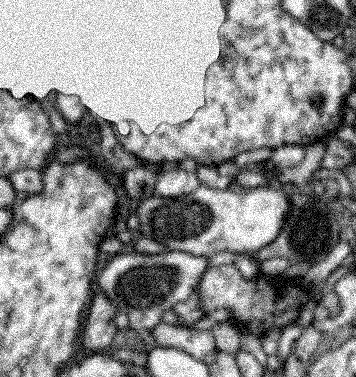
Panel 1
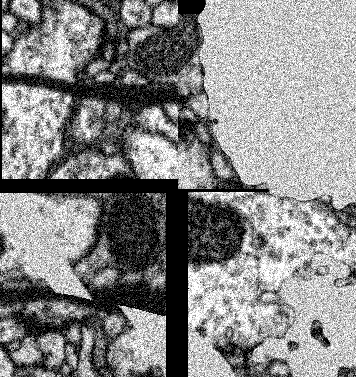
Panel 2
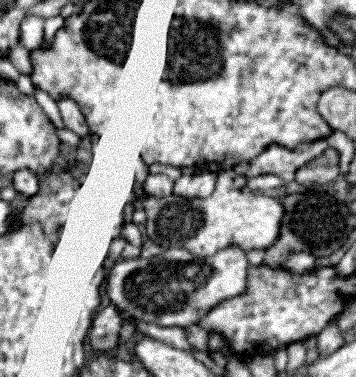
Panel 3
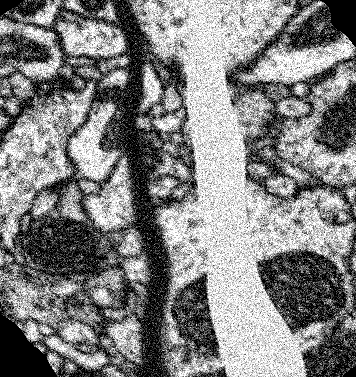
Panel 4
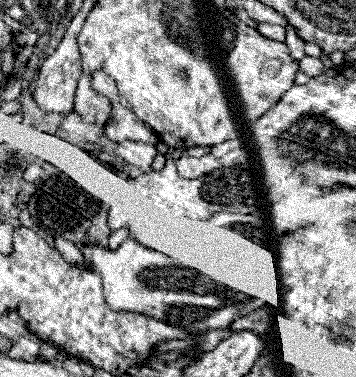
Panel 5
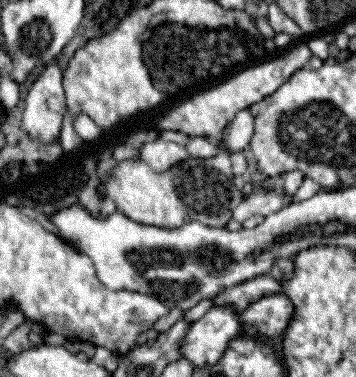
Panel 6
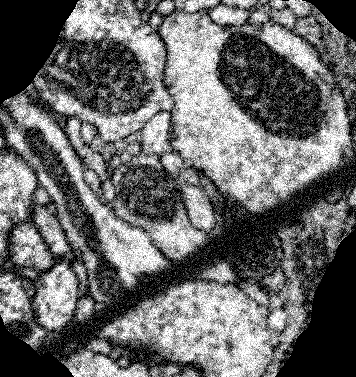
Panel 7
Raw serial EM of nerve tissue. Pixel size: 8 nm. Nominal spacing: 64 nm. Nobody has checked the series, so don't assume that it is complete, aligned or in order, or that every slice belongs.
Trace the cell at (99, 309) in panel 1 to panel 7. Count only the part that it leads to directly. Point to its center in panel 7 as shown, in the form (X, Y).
(28, 249)

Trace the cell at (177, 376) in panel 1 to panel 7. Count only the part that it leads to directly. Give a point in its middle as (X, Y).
(54, 301)

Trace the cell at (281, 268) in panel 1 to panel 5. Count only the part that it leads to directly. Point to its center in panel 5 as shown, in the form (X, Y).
(72, 255)

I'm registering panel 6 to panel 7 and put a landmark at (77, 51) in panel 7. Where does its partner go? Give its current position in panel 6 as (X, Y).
(352, 133)

